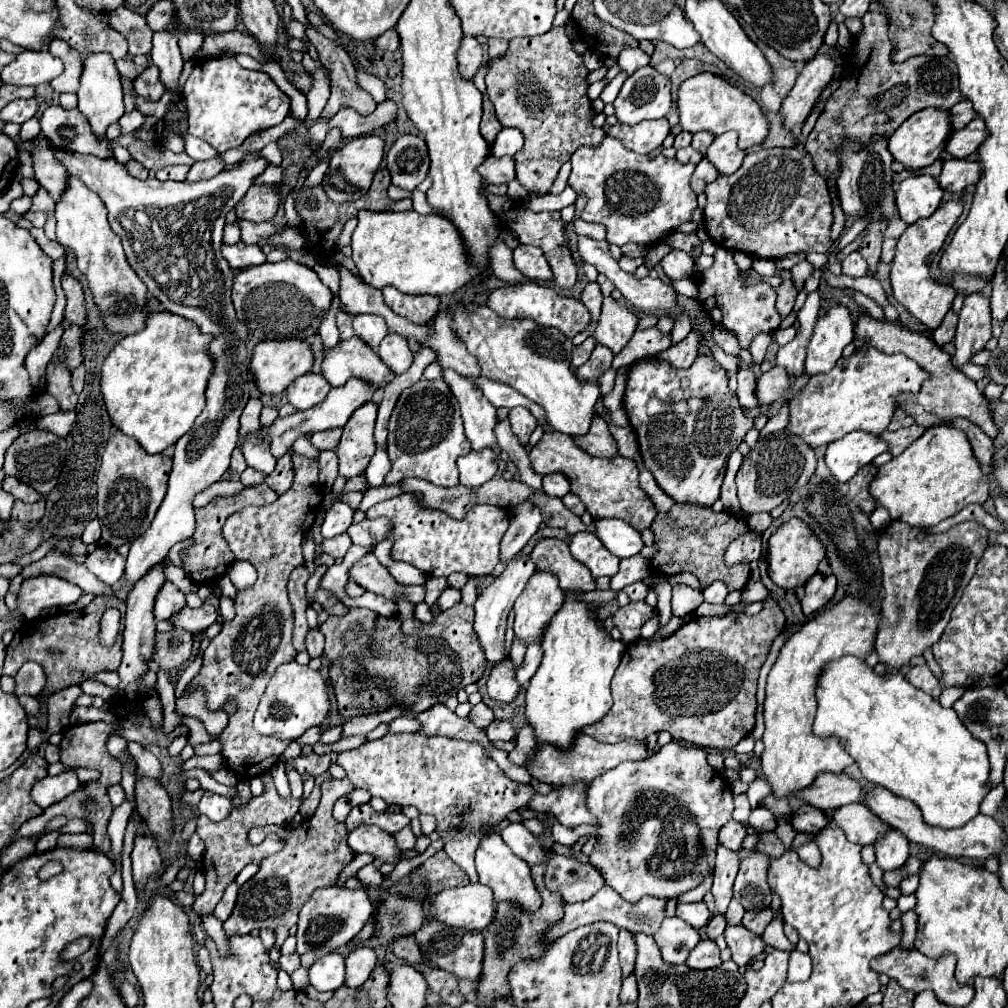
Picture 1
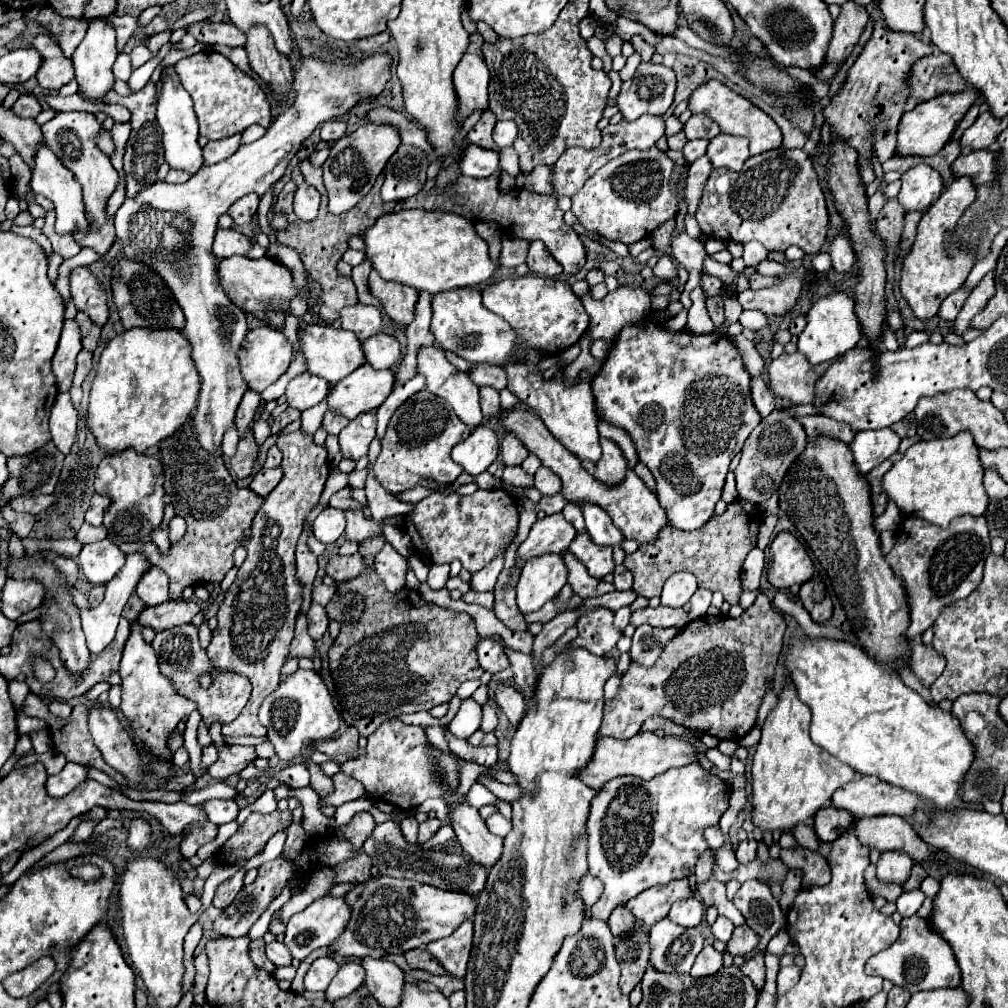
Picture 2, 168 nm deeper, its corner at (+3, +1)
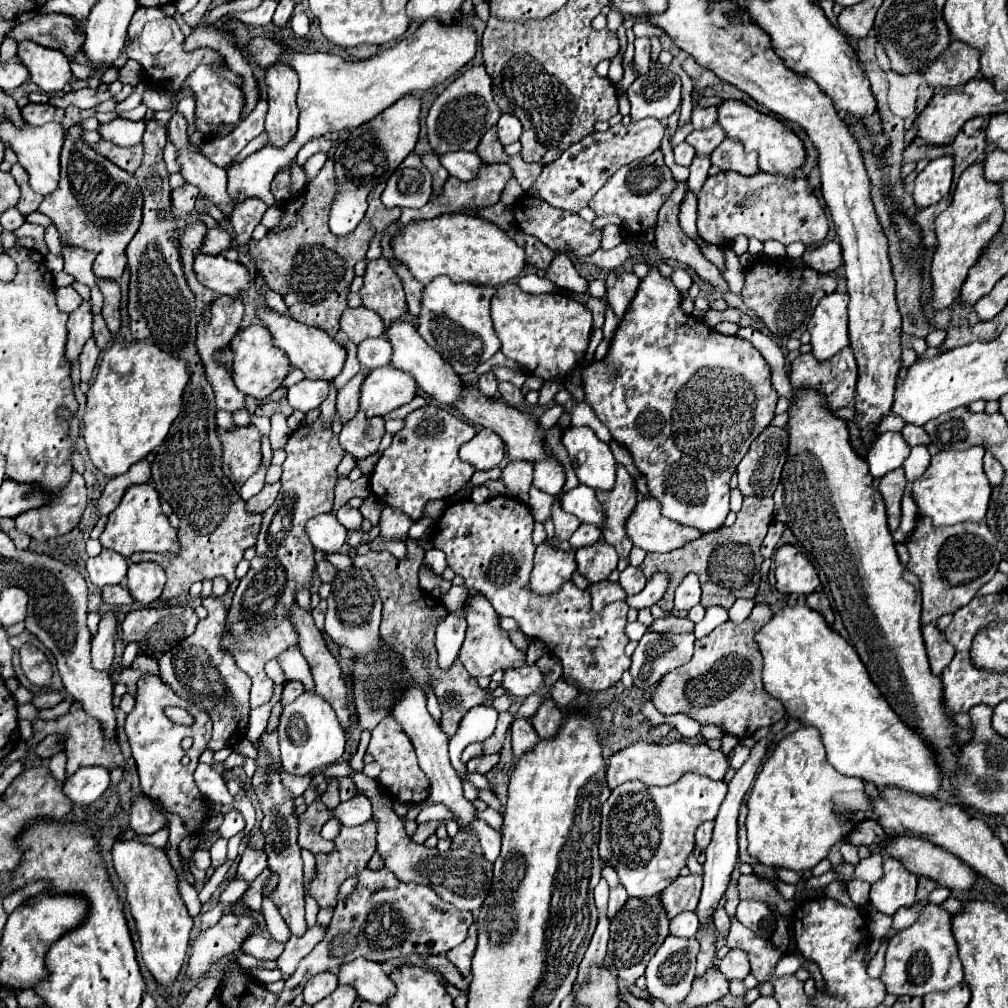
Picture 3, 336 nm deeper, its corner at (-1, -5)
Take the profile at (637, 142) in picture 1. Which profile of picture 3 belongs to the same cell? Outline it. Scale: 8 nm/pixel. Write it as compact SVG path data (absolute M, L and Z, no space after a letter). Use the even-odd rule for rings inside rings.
M645 118L639 122L629 122L627 126L617 124L611 126L607 132L593 132L581 142L569 146L555 162L543 168L541 176L529 190L531 196L543 198L555 208L579 212L587 206L593 194L607 182L607 178L619 168L637 158L645 158L661 146L665 136L665 126L657 118Z

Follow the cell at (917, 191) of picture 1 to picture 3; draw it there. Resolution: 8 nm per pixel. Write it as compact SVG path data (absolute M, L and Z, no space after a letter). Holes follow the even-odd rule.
M937 158L927 164L925 170L921 170L915 178L915 190L913 200L917 208L927 208L937 204L941 198L949 194L953 178L953 158Z

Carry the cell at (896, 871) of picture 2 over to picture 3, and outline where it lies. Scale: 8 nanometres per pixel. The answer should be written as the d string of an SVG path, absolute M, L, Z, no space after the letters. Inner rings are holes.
M885 858L883 878L871 884L869 898L879 912L893 916L899 908L915 904L915 888L917 876L909 872L899 860Z

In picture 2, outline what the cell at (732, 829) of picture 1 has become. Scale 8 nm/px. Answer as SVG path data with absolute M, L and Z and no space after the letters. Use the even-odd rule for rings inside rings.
M713 824L713 826L705 828L705 840L707 840L711 850L717 850L723 844L723 832L721 832L719 824Z

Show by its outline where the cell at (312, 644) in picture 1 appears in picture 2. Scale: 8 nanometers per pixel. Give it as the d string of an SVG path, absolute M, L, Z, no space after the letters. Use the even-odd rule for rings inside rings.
M313 602L309 612L307 612L307 620L309 620L309 634L311 634L311 638L319 640L327 632L327 626L329 626L329 618L325 614L325 606Z

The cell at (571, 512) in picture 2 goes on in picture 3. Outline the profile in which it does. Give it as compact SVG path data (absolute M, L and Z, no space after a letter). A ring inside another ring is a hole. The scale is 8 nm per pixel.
M581 524L579 528L577 528L577 532L571 536L571 546L573 548L581 548L581 546L591 546L591 544L595 544L597 540L601 538L601 532L595 528L595 526L591 526L591 524Z

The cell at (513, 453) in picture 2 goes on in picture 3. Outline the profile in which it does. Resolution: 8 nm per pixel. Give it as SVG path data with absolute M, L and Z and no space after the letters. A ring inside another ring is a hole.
M511 460L507 462L507 466L503 468L501 480L507 486L507 494L525 502L529 500L529 484L533 480L533 462L527 460Z

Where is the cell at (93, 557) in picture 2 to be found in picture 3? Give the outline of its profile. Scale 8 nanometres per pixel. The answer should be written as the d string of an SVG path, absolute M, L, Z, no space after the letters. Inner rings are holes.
M103 548L99 556L87 560L89 580L99 588L121 584L127 576L127 566L129 566L129 562L125 556L117 554L115 550Z

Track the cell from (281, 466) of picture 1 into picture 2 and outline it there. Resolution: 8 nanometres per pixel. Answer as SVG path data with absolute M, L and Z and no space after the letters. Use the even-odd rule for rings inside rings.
M263 468L263 470L253 478L253 482L249 484L249 488L251 488L257 496L263 496L263 498L265 498L265 496L279 484L281 478L283 478L281 468L273 468L273 470Z

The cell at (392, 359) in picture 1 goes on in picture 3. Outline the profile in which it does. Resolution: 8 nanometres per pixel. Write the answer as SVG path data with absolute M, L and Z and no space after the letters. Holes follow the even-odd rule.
M371 338L359 344L359 362L361 366L375 370L381 366L387 366L391 362L391 354L393 354L393 346L389 344L389 340L385 338Z

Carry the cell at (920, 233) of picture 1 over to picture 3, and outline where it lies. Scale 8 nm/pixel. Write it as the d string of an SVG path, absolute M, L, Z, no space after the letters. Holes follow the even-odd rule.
M977 162L961 174L951 206L935 218L937 250L933 254L931 264L931 282L933 282L931 306L935 310L945 310L959 296L961 284L965 282L969 268L977 264L983 250L999 234L1001 224L1003 224L1001 186L987 182L983 178L983 164Z

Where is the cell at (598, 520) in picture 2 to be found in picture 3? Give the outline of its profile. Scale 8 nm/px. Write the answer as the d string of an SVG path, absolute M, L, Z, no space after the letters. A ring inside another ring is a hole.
M579 484L577 488L569 490L567 494L559 496L561 508L569 514L575 514L581 522L585 524L593 524L599 530L603 530L605 524L605 510L601 506L601 502L595 498L595 490Z

